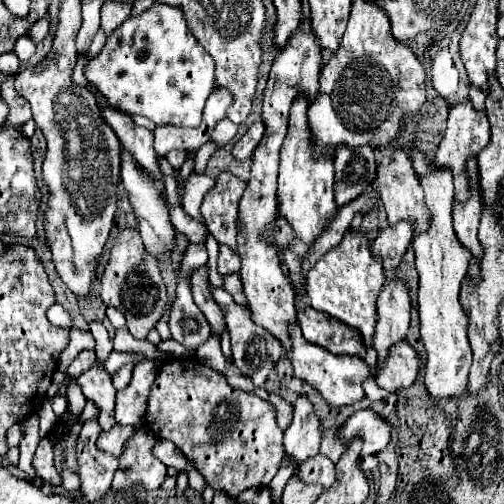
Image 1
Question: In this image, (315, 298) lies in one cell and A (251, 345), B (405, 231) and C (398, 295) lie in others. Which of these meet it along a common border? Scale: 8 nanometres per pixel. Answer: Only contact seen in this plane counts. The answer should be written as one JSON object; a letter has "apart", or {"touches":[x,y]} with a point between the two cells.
{"A":"apart","B":{"touches":[376,256]},"C":{"touches":[377,313]}}

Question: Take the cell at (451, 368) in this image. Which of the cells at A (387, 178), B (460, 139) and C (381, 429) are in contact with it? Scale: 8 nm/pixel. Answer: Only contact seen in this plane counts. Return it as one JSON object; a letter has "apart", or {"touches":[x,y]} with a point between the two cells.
{"A":{"touches":[423,194]},"B":{"touches":[451,174]},"C":"apart"}

